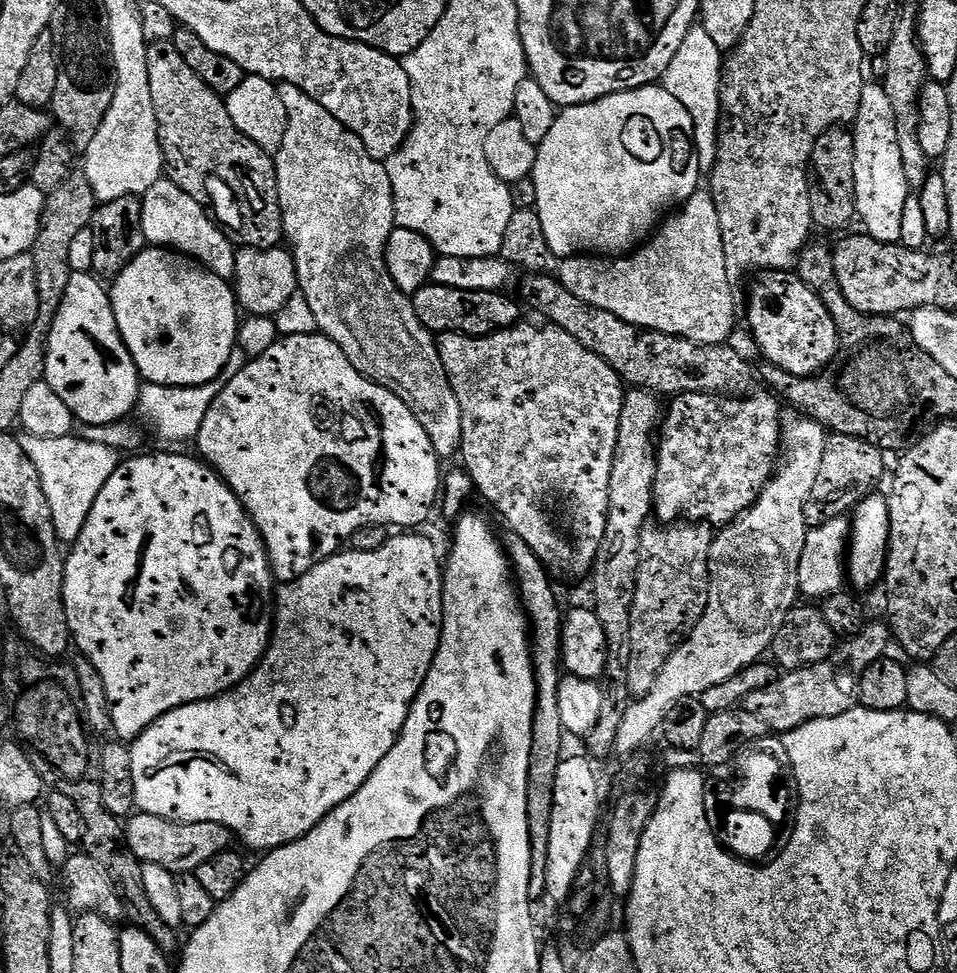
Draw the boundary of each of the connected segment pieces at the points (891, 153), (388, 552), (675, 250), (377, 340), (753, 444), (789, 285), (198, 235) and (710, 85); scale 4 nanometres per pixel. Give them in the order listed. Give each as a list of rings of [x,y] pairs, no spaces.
[[[880,82],[865,83],[860,105],[854,117],[852,174],[856,191],[856,215],[864,223],[863,231],[883,244],[901,243],[902,214],[910,199],[904,152],[900,149],[901,129],[895,112]]]
[[[392,534],[389,535],[388,541],[382,546],[378,546],[378,550],[370,550],[369,552],[354,552],[351,550],[341,550],[335,554],[325,555],[317,560],[315,566],[306,574],[302,574],[298,579],[285,583],[280,593],[277,591],[276,596],[276,625],[270,628],[270,643],[260,658],[259,664],[252,669],[251,673],[244,677],[234,688],[228,689],[227,692],[219,696],[211,696],[209,700],[199,700],[193,704],[183,704],[174,710],[170,710],[166,714],[159,716],[146,731],[135,740],[131,741],[129,766],[127,775],[132,779],[132,799],[135,807],[140,812],[145,812],[151,816],[157,816],[163,820],[177,820],[179,824],[193,824],[194,822],[210,822],[222,826],[233,837],[236,836],[248,848],[253,848],[259,854],[267,854],[281,848],[287,844],[292,844],[296,840],[302,839],[304,835],[312,828],[315,828],[328,813],[333,812],[338,805],[351,797],[357,789],[368,780],[369,774],[376,768],[378,762],[391,750],[397,736],[400,735],[404,720],[408,717],[408,705],[412,703],[416,697],[416,689],[422,679],[422,665],[438,650],[440,645],[440,625],[444,623],[444,577],[442,575],[442,560],[436,557],[436,548],[424,536],[416,536],[420,534]]]
[[[696,191],[639,248],[623,256],[601,258],[585,254],[561,259],[559,264],[558,279],[561,286],[570,290],[570,294],[582,298],[582,302],[590,306],[598,306],[598,310],[614,314],[627,324],[681,336],[695,344],[723,344],[736,324],[736,304],[732,301],[734,286],[728,279],[722,230],[718,226],[718,210],[712,201],[711,191]]]
[[[301,95],[299,99],[300,101],[297,104],[294,104],[294,102],[288,104],[286,130],[284,131],[284,137],[280,143],[280,147],[274,153],[274,163],[276,165],[276,196],[280,199],[280,222],[283,235],[286,237],[286,244],[288,240],[289,245],[287,244],[287,247],[292,253],[292,261],[296,267],[298,290],[305,295],[305,300],[309,303],[310,310],[313,311],[317,329],[342,349],[346,354],[346,358],[354,366],[354,370],[358,370],[370,382],[374,382],[378,386],[390,390],[390,394],[402,398],[402,402],[406,402],[406,406],[414,414],[414,418],[418,418],[418,422],[426,430],[426,434],[432,443],[432,451],[437,454],[443,454],[443,452],[452,452],[452,454],[459,453],[460,407],[458,406],[458,398],[448,384],[448,376],[444,373],[444,367],[440,365],[433,345],[431,348],[430,345],[423,344],[412,333],[414,317],[409,305],[406,303],[405,297],[401,295],[396,287],[396,283],[392,281],[392,276],[389,275],[384,262],[384,249],[388,243],[389,236],[392,235],[392,229],[394,227],[392,187],[388,181],[387,167],[381,161],[373,160],[372,155],[364,148],[364,143],[354,133],[344,128],[342,122],[338,122],[338,118],[334,118],[322,106],[318,106],[318,102],[314,102],[306,95]]]
[[[757,391],[743,398],[721,398],[706,394],[686,394],[671,401],[655,449],[656,480],[652,483],[654,516],[664,526],[677,522],[699,522],[709,526],[725,526],[738,519],[759,498],[760,492],[774,476],[772,463],[781,451],[782,409],[772,396]]]
[[[781,270],[765,272],[761,275],[762,284],[753,288],[748,300],[746,318],[752,336],[763,356],[785,375],[811,379],[823,373],[832,360],[835,352],[839,351],[839,337],[835,324],[821,299],[819,293],[797,275]]]
[[[161,178],[157,184],[150,186],[150,190],[144,192],[140,205],[138,232],[141,237],[144,235],[148,239],[149,245],[158,248],[170,248],[172,251],[180,253],[181,256],[187,256],[195,260],[196,263],[204,265],[215,276],[228,278],[235,273],[237,249],[231,239],[226,235],[224,229],[216,223],[208,209],[202,207],[198,202],[194,202],[194,198],[190,198],[190,194],[186,194],[186,190],[179,188],[173,180]]]
[[[702,26],[688,29],[686,38],[682,38],[682,46],[678,46],[678,54],[670,62],[662,77],[662,86],[686,110],[692,120],[690,135],[694,145],[694,155],[701,165],[708,166],[716,158],[716,130],[720,117],[720,73],[722,71],[722,49],[714,46],[710,34]]]

